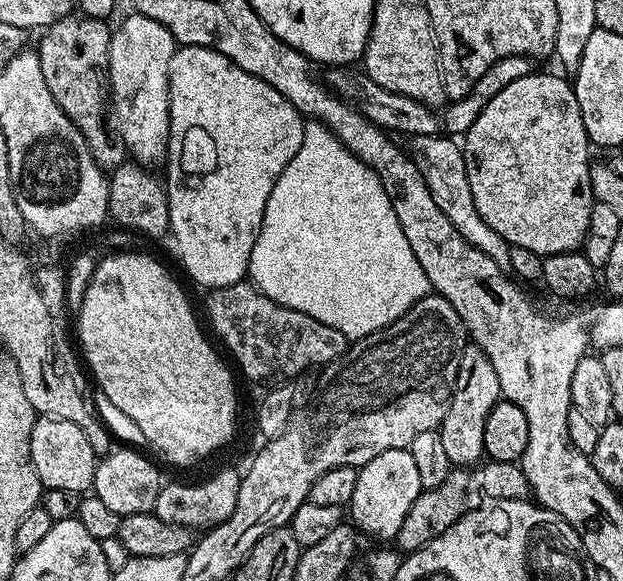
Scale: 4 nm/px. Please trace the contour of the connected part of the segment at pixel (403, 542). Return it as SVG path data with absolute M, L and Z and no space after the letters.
M490 460L473 466L451 467L448 478L444 478L440 486L423 490L416 498L416 502L412 502L412 510L408 510L396 537L397 547L406 554L415 552L428 546L432 538L440 538L440 534L444 534L448 526L460 522L464 514L472 514L472 510L480 510L480 506L484 506L489 501L524 500L530 495L528 478L524 474L521 463Z

